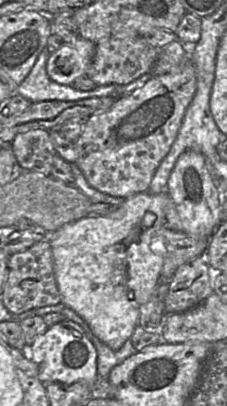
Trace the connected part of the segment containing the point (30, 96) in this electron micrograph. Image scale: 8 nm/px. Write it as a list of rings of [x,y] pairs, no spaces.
[[[47,46],[42,50],[30,73],[19,85],[17,95],[32,104],[42,101],[78,101],[92,98],[92,90],[77,90],[71,85],[58,84],[48,77],[46,63],[51,54]]]

